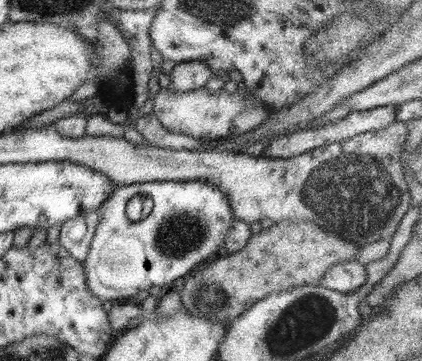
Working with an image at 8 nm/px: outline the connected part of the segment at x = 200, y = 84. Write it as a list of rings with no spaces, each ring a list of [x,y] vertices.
[[[191,60],[174,65],[170,75],[170,90],[193,91],[204,88],[213,77],[212,69],[205,62]]]

